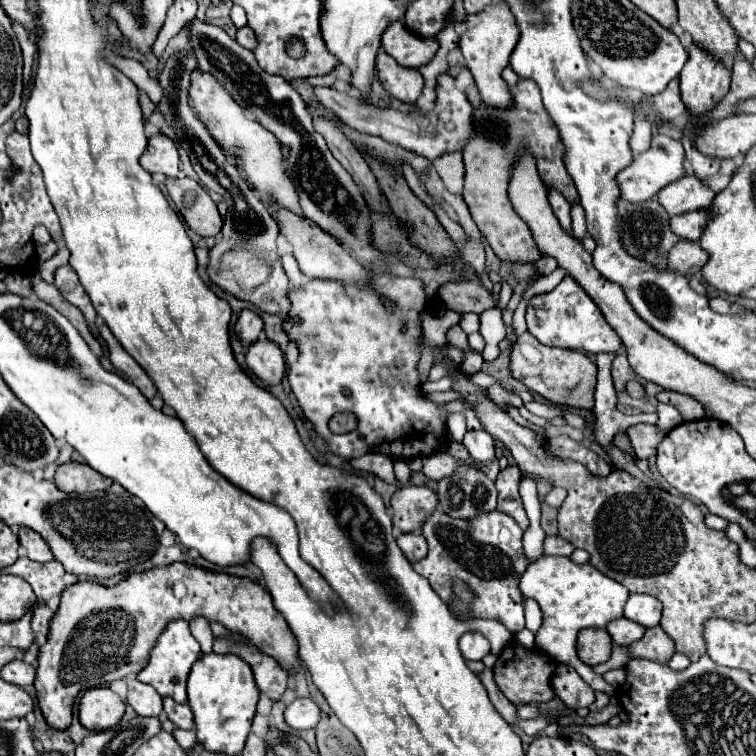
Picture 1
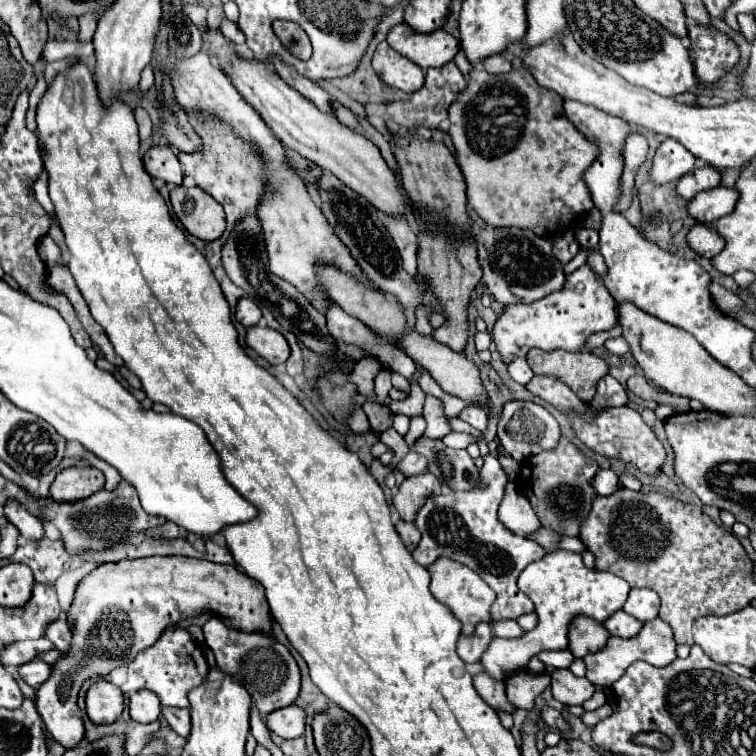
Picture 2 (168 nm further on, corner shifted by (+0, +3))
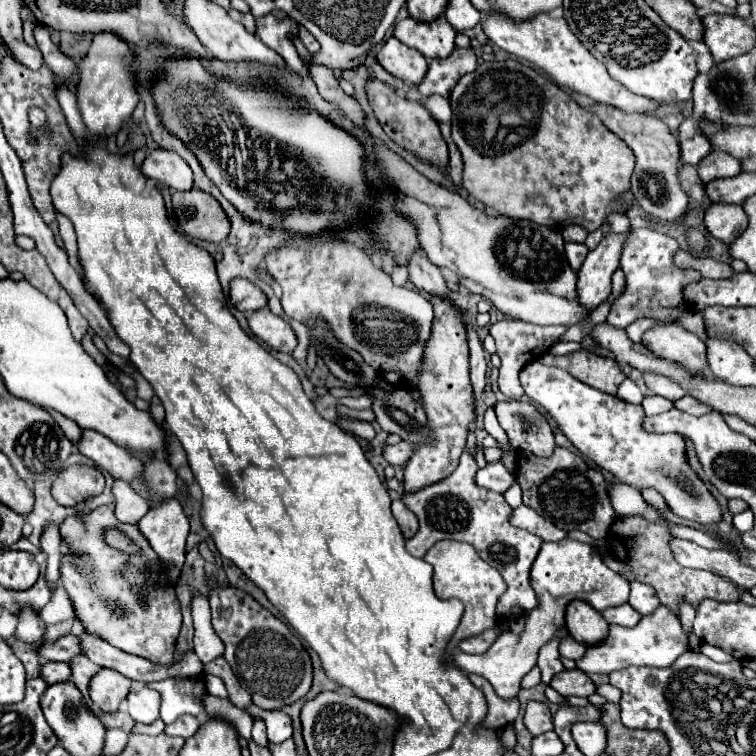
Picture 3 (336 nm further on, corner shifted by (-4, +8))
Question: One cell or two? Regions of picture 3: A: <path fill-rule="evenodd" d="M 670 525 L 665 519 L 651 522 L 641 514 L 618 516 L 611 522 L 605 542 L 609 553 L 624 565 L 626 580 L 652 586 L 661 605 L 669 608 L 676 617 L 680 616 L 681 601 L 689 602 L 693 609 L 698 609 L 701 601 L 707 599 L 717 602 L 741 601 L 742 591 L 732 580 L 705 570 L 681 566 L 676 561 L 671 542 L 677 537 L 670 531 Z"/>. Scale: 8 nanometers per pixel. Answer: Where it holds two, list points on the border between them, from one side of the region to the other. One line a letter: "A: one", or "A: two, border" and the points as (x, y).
A: one

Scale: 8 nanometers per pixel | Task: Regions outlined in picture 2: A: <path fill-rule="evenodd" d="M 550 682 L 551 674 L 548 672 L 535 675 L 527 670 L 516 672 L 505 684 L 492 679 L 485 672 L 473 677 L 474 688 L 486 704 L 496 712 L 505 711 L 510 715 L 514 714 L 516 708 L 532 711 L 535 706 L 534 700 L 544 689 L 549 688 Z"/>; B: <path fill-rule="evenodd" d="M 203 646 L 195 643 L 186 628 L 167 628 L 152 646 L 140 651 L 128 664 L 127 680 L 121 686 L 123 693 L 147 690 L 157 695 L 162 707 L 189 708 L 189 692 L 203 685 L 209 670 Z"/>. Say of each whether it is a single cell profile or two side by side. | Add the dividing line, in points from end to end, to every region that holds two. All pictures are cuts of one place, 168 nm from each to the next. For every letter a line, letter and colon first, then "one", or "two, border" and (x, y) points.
A: two, border (505, 684), (505, 696), (517, 707)
B: one

